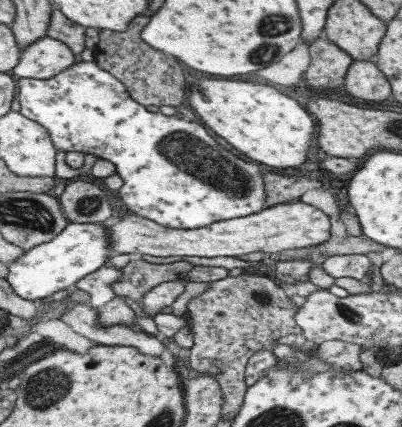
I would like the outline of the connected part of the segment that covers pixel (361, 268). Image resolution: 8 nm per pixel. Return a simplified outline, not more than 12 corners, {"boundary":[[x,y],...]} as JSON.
{"boundary":[[366,255],[328,257],[323,271],[333,279],[363,280],[370,269]]}

